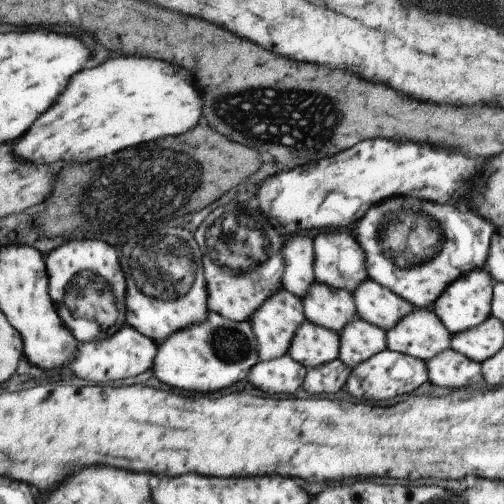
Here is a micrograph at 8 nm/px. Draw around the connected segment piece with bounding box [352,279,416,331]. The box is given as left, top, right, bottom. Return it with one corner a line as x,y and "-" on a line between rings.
372,279
364,281
352,294
358,318
385,331
416,309
413,304

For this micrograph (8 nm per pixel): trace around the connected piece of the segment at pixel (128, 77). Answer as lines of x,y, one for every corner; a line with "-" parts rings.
116,56
74,76
44,116
12,144
12,154
32,164
90,162
154,138
182,134
198,124
200,116
202,96
186,70
160,60

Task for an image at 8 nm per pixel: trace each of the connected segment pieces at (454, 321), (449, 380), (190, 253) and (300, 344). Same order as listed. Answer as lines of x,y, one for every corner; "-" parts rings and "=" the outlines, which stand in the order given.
485,268
474,269
466,275
458,276
435,300
434,312
453,335
477,327
491,316
493,283
493,278
=
446,349
426,361
428,369
429,382
438,386
447,386
450,390
472,388
477,384
484,382
483,372
481,371
481,363
470,360
464,354
456,352
454,349
=
162,228
146,236
142,244
120,248
120,268
126,276
126,322
140,334
158,342
175,332
201,323
208,314
207,282
202,270
202,252
194,236
184,228
=
307,321
297,328
288,355
307,369
313,369
338,359
339,346
339,333

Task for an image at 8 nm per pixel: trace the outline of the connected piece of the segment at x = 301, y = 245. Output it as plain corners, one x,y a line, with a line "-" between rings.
294,236
286,246
283,246
283,255
285,256
283,288
302,299
316,282
313,238

